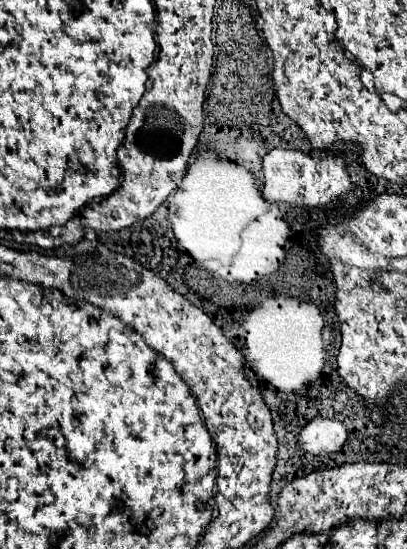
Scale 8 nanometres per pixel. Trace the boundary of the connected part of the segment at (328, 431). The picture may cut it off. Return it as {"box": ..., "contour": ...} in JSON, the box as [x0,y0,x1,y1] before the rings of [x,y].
{"box":[299,418,347,454],"contour":[[[325,418],[309,422],[299,436],[303,450],[309,454],[337,452],[341,450],[345,438],[347,438],[347,428],[337,420],[325,420]]]}

